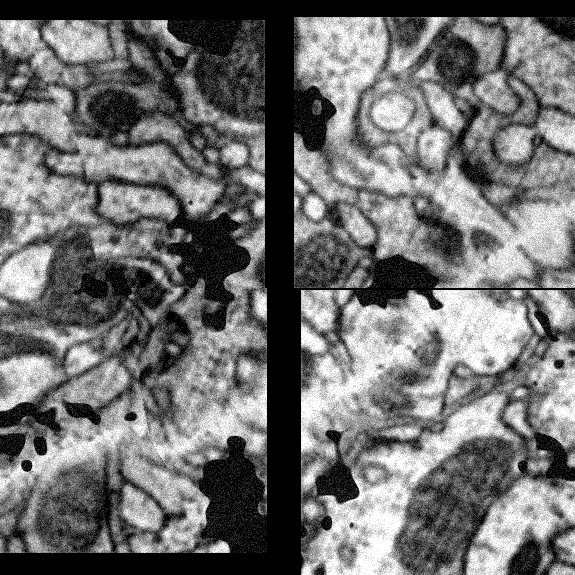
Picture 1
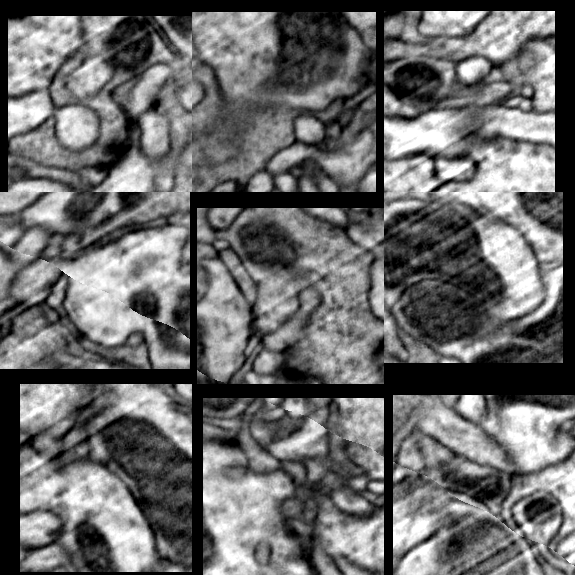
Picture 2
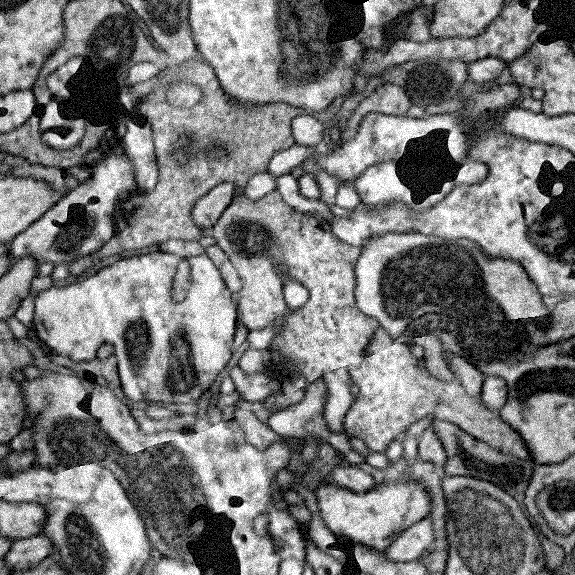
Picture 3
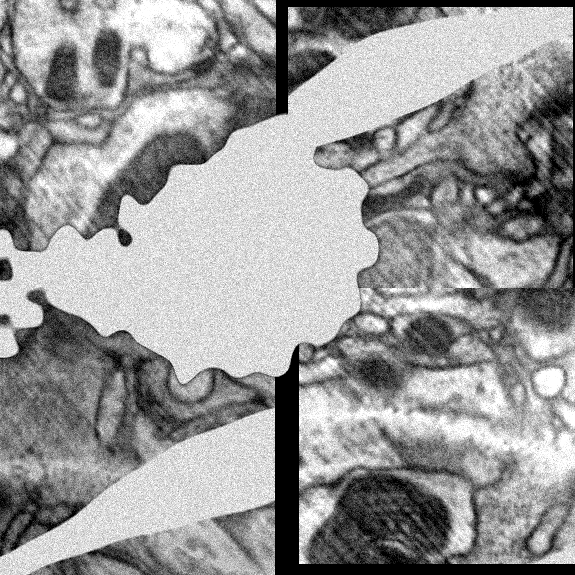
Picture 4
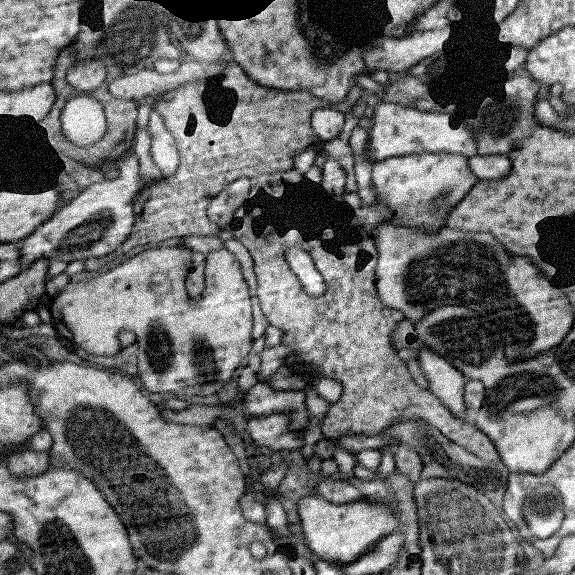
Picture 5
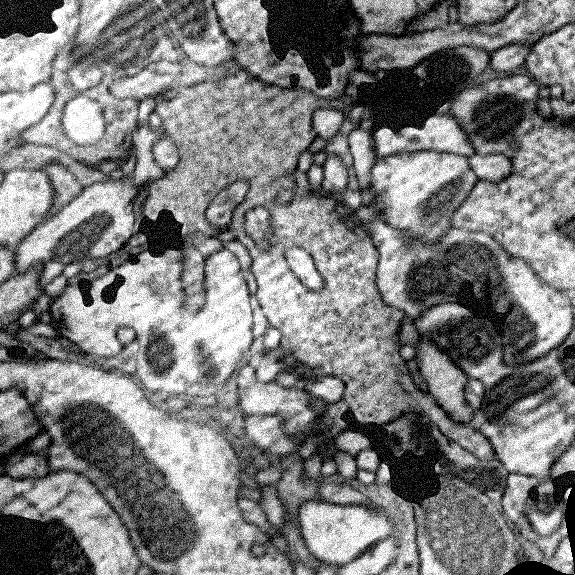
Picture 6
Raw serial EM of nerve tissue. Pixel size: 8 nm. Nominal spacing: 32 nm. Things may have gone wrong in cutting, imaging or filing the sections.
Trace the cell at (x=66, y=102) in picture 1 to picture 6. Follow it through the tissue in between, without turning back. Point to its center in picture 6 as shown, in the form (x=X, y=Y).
(x=510, y=57)

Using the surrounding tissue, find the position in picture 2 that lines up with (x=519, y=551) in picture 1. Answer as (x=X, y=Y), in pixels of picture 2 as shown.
(x=98, y=532)

